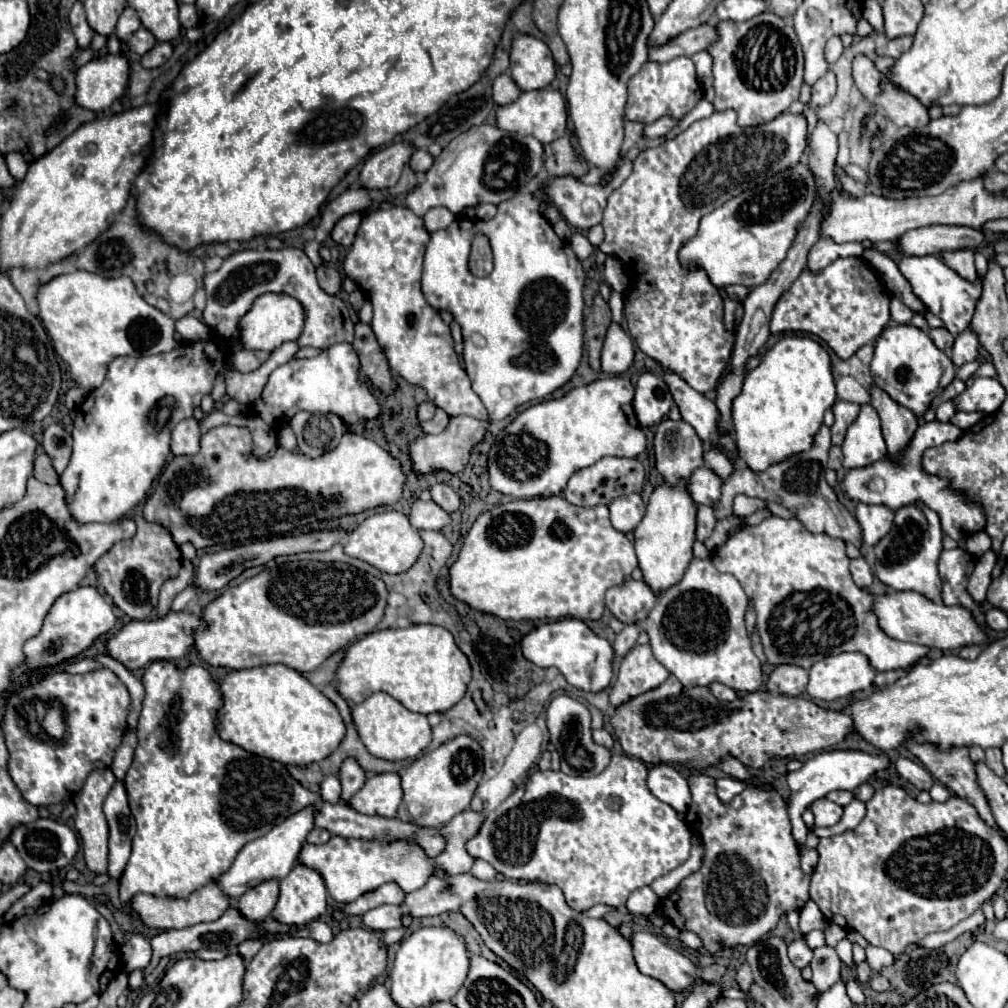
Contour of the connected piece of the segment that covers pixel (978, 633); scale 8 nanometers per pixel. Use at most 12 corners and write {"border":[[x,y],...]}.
{"border":[[919,592],[877,594],[879,626],[895,640],[955,650],[989,634],[963,606]]}

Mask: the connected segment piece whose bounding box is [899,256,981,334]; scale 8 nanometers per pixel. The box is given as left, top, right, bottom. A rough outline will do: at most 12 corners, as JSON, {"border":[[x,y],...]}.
{"border":[[903,256],[899,270],[949,332],[969,328],[979,278],[937,256]]}

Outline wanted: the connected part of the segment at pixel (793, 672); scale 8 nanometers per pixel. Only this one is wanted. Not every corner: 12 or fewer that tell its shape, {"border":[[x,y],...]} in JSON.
{"border":[[783,664],[771,672],[767,690],[799,696],[809,680],[807,670]]}

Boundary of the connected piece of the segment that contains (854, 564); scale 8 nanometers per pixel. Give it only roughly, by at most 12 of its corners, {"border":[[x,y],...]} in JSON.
{"border":[[865,558],[851,560],[853,582],[869,588],[875,574]]}

